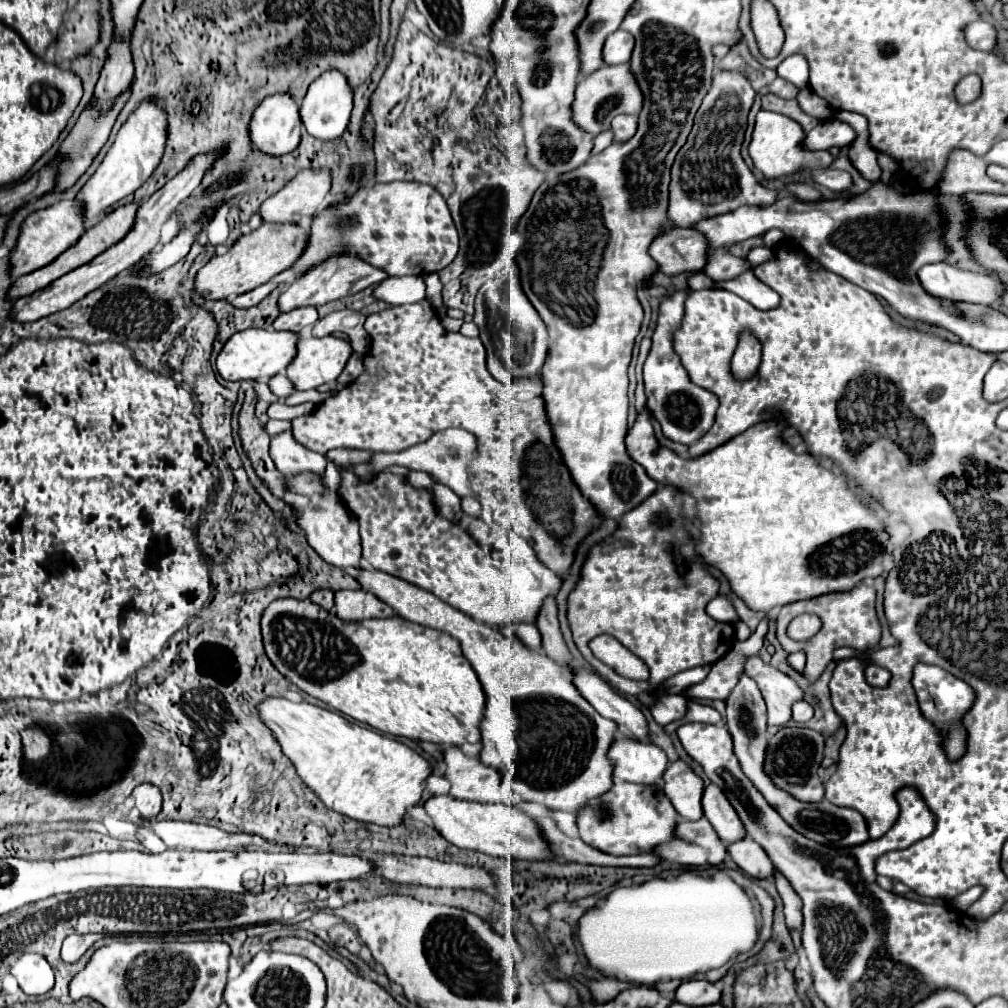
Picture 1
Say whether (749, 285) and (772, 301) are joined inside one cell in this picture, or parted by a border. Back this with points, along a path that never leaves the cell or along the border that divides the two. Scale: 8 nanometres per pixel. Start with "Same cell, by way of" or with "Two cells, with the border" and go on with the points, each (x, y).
Same cell, by way of (760, 298)

